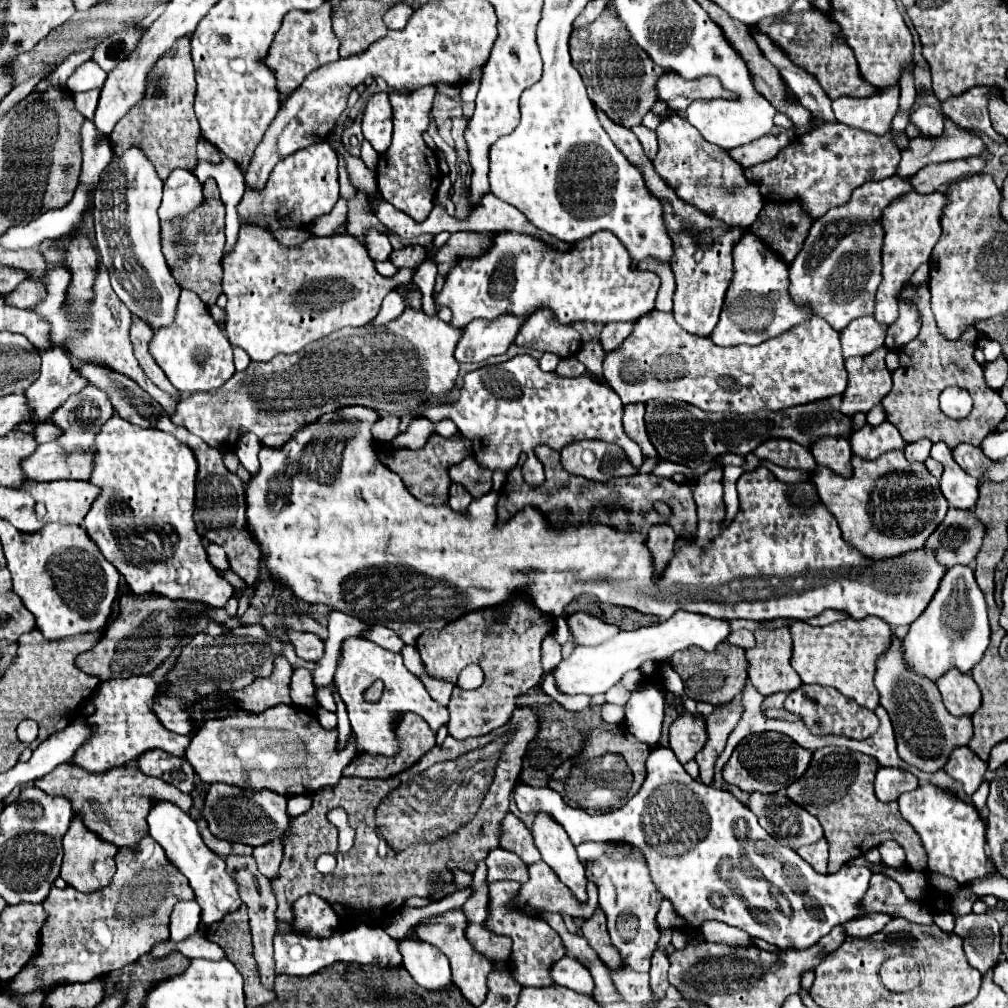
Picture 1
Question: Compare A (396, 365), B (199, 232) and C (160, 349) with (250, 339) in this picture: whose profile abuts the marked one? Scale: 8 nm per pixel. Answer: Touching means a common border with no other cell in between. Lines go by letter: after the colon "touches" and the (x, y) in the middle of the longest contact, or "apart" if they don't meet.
A: touches (331, 333)
B: touches (222, 272)
C: touches (228, 338)

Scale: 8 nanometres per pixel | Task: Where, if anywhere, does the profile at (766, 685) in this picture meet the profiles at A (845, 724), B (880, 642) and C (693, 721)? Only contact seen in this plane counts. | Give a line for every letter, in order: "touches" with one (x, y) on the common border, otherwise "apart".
A: touches (796, 688)
B: touches (791, 657)
C: apart

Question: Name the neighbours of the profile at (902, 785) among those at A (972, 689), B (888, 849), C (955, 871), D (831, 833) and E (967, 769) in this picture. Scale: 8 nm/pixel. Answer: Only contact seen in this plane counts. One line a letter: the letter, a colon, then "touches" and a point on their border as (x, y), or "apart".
A: apart
B: apart
C: touches (906, 792)
D: touches (874, 790)
E: apart

